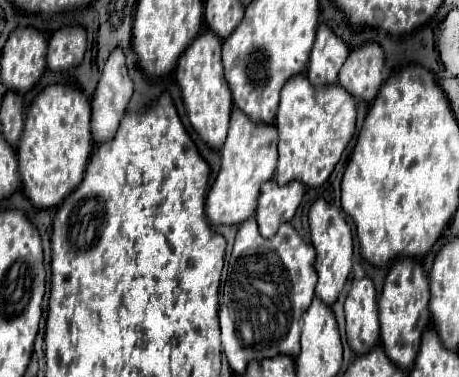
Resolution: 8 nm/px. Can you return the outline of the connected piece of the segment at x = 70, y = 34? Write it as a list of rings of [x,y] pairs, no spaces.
[[[70,26],[60,28],[50,38],[48,48],[48,68],[52,70],[68,70],[70,66],[78,66],[86,52],[86,28]]]

